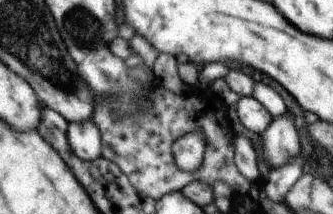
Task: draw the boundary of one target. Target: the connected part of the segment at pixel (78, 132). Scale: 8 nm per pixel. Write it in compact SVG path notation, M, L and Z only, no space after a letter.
M83 121L82 124L70 122L68 124L68 143L77 157L85 161L94 161L103 154L103 137L100 129L92 121Z

